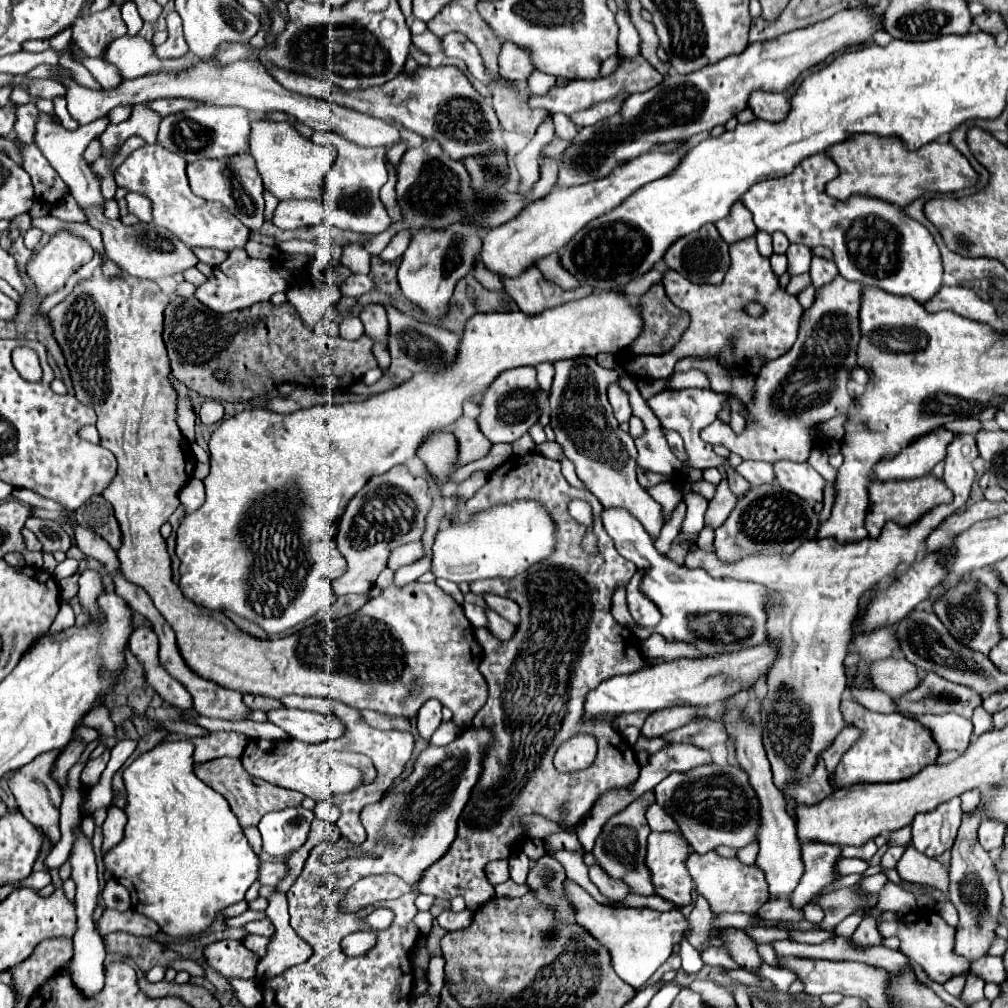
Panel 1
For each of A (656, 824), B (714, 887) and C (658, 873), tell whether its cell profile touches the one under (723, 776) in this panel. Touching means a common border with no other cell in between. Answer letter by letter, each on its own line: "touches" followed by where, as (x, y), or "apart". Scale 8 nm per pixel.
A: touches (670, 816)
B: touches (703, 853)
C: touches (687, 841)

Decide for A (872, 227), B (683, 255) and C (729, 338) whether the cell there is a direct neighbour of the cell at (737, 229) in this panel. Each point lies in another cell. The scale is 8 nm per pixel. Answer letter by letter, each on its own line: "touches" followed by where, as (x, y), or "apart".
A: touches (749, 212)
B: touches (720, 235)
C: touches (742, 239)

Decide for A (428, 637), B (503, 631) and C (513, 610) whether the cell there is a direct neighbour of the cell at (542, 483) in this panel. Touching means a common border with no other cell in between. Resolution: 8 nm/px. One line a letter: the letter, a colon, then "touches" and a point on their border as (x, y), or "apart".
A: touches (481, 673)
B: touches (499, 638)
C: touches (511, 599)

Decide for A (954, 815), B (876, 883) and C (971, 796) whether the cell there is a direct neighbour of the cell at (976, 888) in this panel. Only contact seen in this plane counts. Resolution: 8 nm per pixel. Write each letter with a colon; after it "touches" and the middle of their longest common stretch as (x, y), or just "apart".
A: touches (957, 831)
B: apart
C: touches (972, 811)

